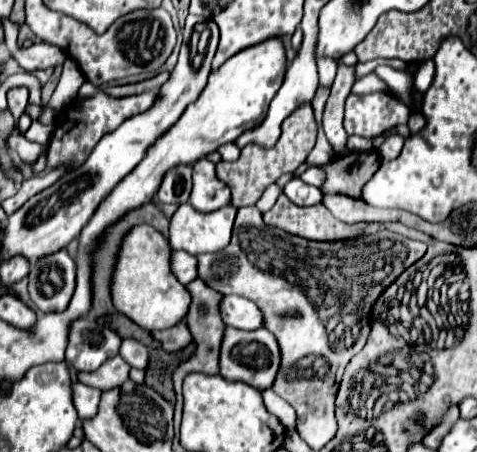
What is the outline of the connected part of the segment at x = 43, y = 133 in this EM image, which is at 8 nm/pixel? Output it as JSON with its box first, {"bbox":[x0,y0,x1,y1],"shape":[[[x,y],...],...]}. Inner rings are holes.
{"bbox":[24,120,55,144],"shape":[[[34,120],[24,136],[29,141],[46,144],[53,134],[53,129],[55,129],[54,125],[45,125]]]}

